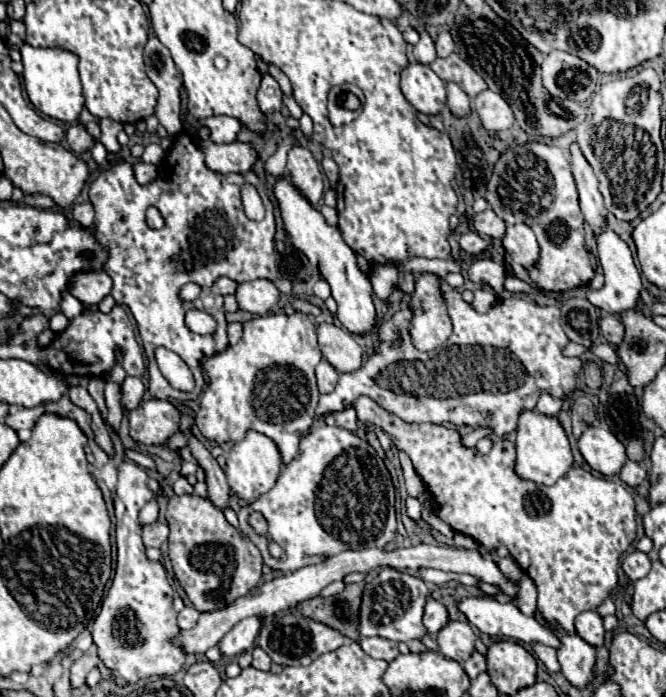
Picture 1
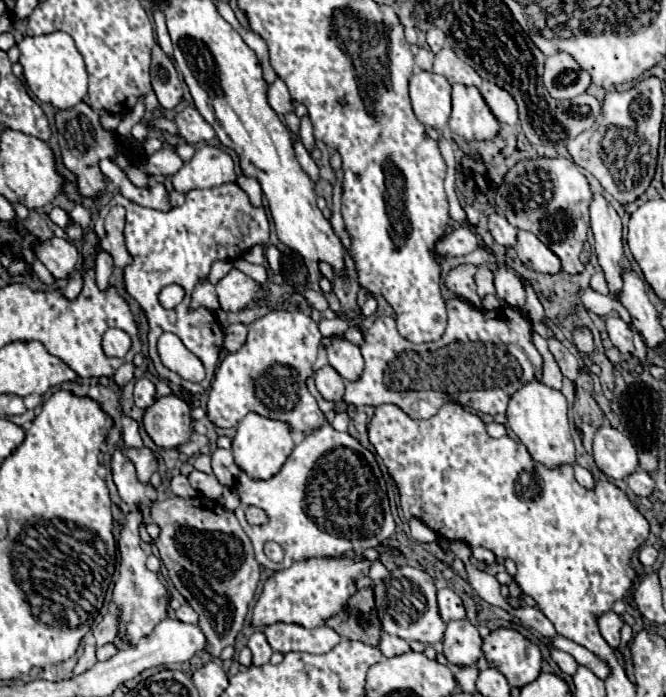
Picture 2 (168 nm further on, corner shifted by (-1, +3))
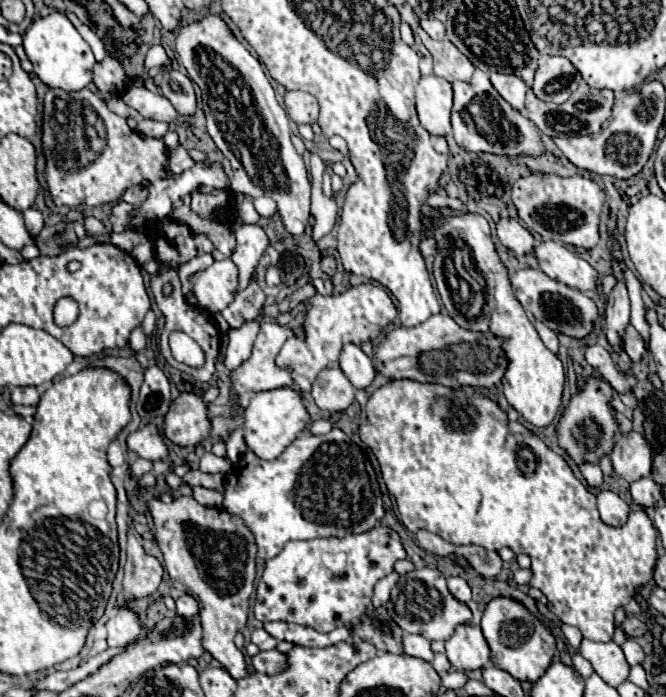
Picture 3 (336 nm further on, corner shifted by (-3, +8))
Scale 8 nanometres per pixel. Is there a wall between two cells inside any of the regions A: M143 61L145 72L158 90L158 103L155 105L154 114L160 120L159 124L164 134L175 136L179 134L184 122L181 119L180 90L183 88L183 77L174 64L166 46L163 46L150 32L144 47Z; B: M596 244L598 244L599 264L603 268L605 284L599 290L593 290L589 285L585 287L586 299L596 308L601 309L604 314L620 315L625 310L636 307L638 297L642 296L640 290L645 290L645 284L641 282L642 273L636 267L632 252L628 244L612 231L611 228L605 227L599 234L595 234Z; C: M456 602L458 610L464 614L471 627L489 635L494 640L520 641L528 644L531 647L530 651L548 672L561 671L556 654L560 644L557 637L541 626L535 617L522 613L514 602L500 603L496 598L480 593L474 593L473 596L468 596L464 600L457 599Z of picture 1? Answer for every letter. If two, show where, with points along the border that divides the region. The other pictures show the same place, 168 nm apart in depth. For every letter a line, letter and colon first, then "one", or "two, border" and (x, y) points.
A: one
B: one
C: two, border (528, 644), (531, 642), (541, 642), (555, 649)

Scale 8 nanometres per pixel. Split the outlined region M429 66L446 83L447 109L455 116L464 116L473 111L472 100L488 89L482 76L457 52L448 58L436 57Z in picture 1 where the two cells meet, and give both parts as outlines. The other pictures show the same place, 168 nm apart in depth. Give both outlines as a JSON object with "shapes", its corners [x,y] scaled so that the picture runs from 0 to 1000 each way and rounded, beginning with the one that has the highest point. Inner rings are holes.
{"shapes":[[[[686,75],[676,77],[673,83],[655,82],[652,90],[644,92],[646,98],[667,118],[685,118],[700,136],[709,143],[733,128],[728,115],[719,109],[718,103],[701,92]]],[[[668,118],[671,129],[671,156],[683,166],[697,166],[710,159],[709,142],[685,118]]]]}

